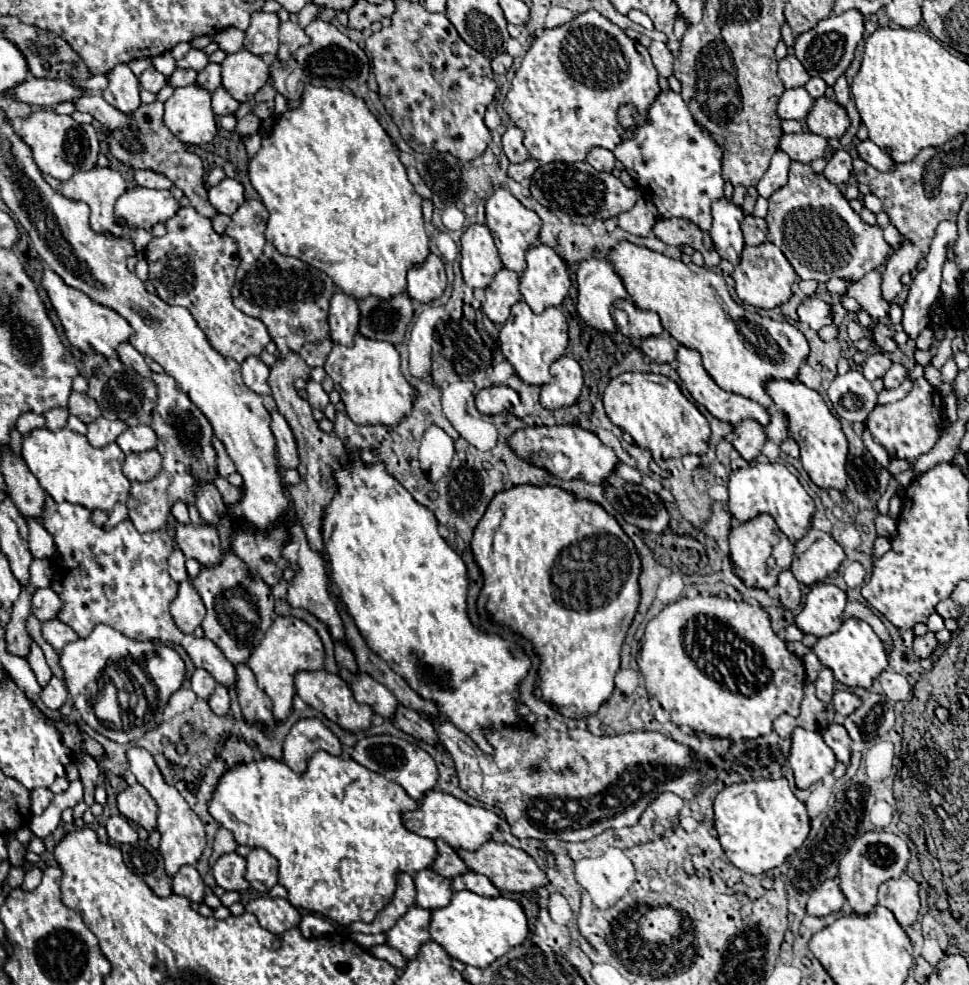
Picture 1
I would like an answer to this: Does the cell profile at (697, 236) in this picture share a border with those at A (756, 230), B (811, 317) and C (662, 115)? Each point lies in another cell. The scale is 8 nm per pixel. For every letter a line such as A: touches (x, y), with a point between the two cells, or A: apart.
A: apart
B: apart
C: touches (698, 227)

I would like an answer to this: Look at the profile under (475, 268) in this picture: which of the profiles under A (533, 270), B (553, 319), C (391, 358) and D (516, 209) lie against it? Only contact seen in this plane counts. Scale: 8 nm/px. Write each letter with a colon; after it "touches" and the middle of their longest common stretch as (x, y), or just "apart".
A: apart
B: apart
C: apart
D: touches (494, 245)

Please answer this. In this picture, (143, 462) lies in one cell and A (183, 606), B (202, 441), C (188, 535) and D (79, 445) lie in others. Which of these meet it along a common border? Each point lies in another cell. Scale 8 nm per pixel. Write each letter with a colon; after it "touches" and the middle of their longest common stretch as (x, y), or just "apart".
A: apart
B: touches (157, 474)
C: apart
D: touches (122, 471)

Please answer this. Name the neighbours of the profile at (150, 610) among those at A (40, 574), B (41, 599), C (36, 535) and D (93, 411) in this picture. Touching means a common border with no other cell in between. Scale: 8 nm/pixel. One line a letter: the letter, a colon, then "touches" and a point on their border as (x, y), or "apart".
A: touches (51, 576)
B: touches (59, 597)
C: touches (53, 539)
D: apart

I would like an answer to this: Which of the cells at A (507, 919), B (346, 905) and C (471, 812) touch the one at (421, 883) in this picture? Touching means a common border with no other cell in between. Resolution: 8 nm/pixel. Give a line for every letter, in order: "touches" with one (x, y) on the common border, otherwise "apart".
A: touches (444, 905)
B: touches (421, 870)
C: apart

